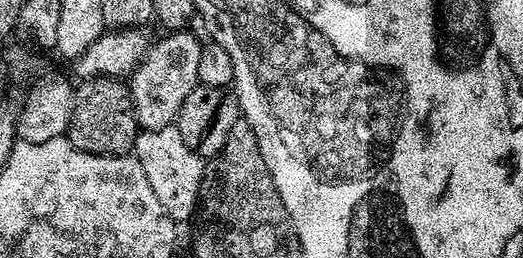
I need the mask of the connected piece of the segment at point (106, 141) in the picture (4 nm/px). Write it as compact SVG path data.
M89 78L74 87L73 112L67 125L66 137L78 150L90 154L127 156L135 149L135 138L141 127L135 118L131 92L126 81L118 78Z

